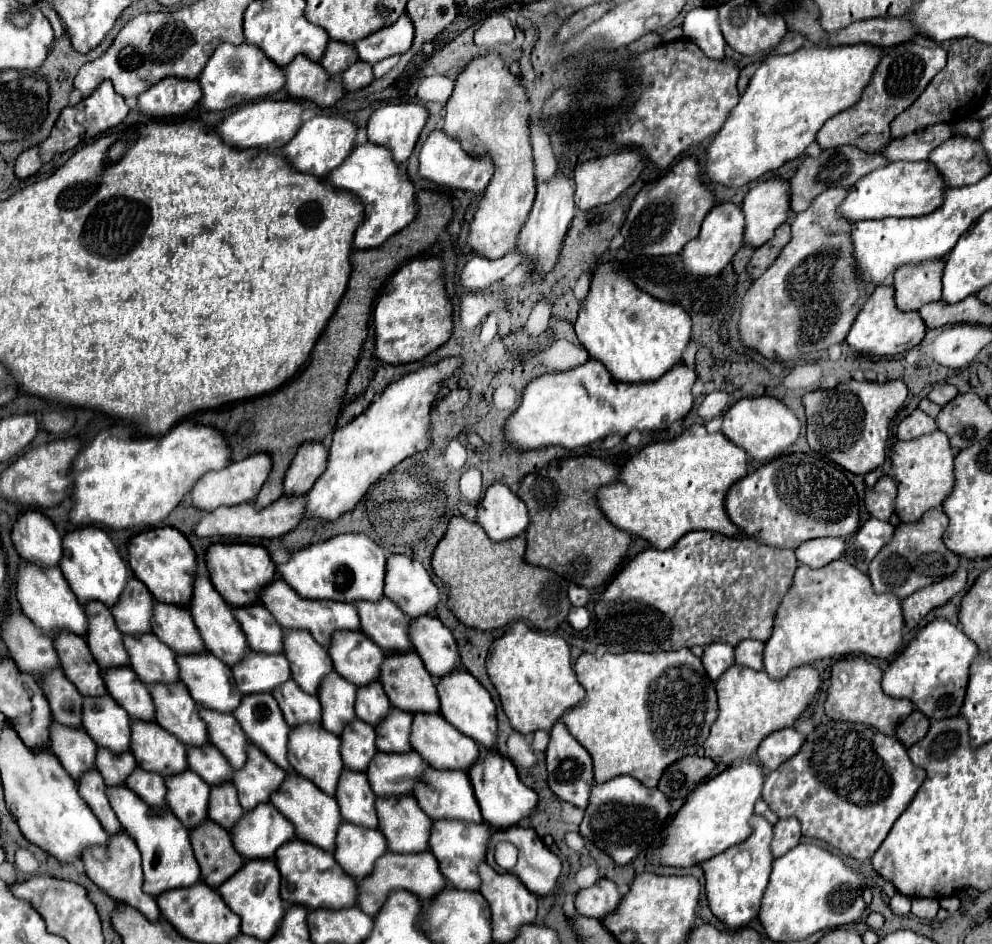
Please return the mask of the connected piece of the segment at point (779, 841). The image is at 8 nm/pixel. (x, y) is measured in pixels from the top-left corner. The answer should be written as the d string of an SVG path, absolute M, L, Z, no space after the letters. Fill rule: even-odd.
M786 818L786 820L778 820L778 824L774 826L774 840L772 840L772 854L784 856L786 852L790 852L792 848L796 848L800 844L802 832L800 832L800 822L798 818Z

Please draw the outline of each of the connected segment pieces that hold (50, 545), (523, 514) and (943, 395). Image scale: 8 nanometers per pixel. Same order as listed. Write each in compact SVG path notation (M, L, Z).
M30 510L30 514L22 514L18 518L18 522L12 528L12 542L22 560L34 562L40 568L56 568L62 560L62 538L56 532L54 524L38 510Z
M492 484L478 504L478 524L490 540L504 542L526 532L530 524L526 504L504 484Z
M934 384L932 392L928 394L928 398L940 406L946 406L956 396L958 396L958 388L952 384Z

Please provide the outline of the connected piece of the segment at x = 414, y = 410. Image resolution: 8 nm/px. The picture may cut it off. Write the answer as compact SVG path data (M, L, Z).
M458 358L442 360L434 366L424 366L418 372L406 374L398 382L390 384L368 410L356 416L352 422L334 432L334 440L328 454L326 472L316 480L306 494L306 516L320 522L334 522L342 514L350 512L368 492L368 488L388 474L404 458L426 450L430 442L430 408L444 378L448 378L460 366Z

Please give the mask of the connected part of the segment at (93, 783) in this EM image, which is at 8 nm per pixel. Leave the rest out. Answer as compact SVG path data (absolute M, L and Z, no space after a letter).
M90 770L90 774L86 774L86 778L80 782L80 796L86 800L86 804L92 808L92 812L96 814L96 818L100 820L102 828L110 834L116 836L122 832L122 826L108 802L106 796L106 784L104 778L98 774L98 770Z

